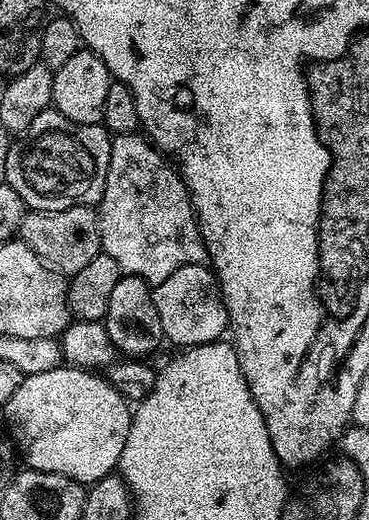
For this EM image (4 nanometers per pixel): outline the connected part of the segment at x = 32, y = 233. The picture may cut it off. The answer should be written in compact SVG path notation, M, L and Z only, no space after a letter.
M78 204L65 210L53 210L52 212L33 212L28 211L19 223L18 239L23 241L33 254L42 258L44 264L54 268L56 272L64 277L70 278L77 274L77 270L83 269L93 258L100 255L101 245L99 242L99 217L88 205Z

